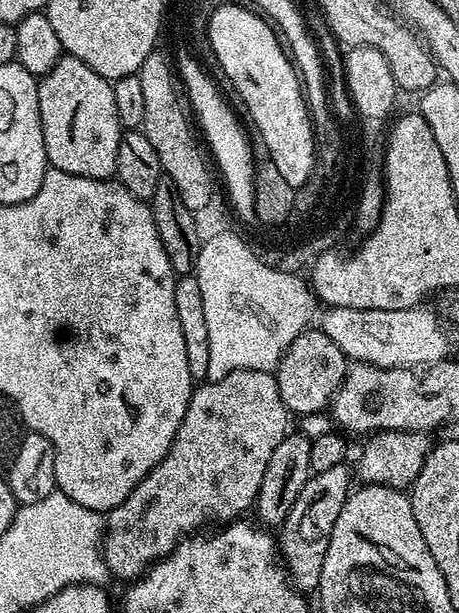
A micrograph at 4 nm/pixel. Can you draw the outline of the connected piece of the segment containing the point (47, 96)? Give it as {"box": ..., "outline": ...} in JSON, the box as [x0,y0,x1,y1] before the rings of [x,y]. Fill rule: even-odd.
{"box":[38,56,124,177],"outline":[[[64,56],[52,72],[41,75],[38,103],[46,161],[53,169],[72,172],[72,176],[115,177],[116,152],[124,127],[116,116],[116,96],[111,79],[92,72],[84,60]]]}

